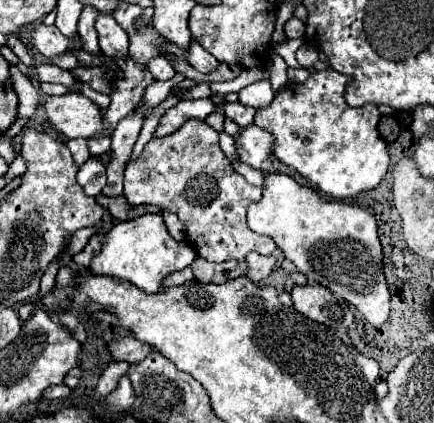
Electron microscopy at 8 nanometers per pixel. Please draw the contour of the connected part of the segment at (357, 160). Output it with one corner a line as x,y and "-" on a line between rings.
330,67
314,71
300,85
288,83
268,107
256,111
256,125
276,137
274,155
332,199
348,199
374,189
390,165
386,143
378,133
380,111
376,105
350,107
344,101
350,81
352,77

